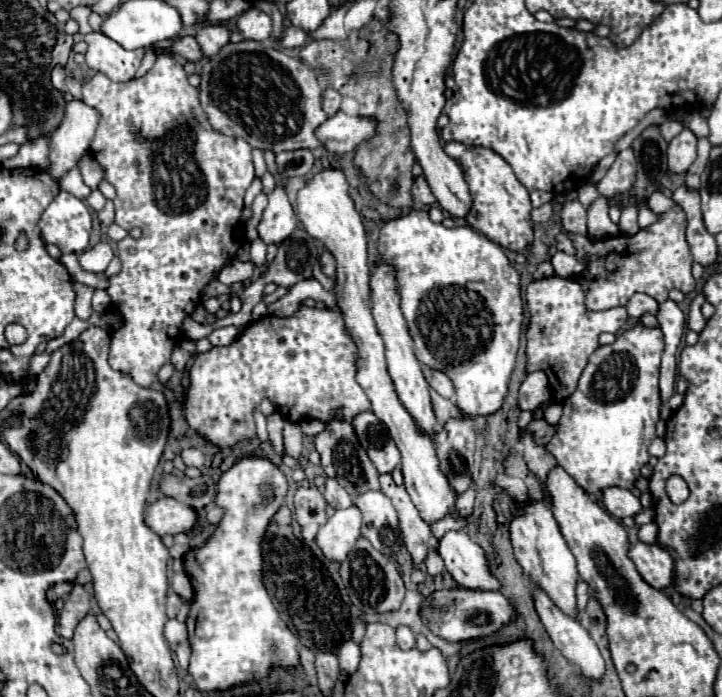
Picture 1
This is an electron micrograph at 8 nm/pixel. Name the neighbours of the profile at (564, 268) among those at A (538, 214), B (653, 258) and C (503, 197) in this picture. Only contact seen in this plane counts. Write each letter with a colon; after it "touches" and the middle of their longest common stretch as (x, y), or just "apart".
A: apart
B: touches (584, 262)
C: apart

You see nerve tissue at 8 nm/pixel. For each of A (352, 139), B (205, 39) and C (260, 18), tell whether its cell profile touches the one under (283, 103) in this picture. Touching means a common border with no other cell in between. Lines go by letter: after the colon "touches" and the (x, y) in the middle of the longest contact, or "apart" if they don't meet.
A: touches (317, 134)
B: touches (218, 50)
C: touches (257, 40)

